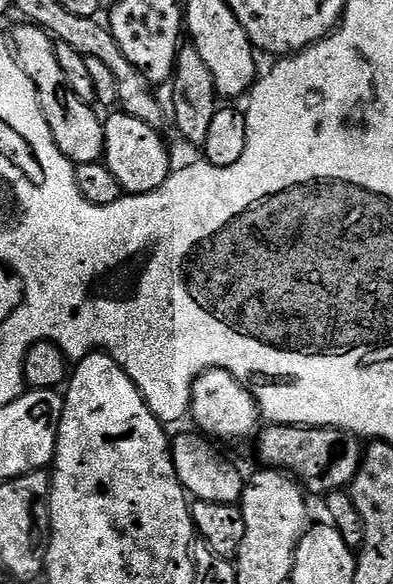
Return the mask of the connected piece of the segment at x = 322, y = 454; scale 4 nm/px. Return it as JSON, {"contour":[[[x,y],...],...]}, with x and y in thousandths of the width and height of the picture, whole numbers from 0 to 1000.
{"contour":[[[684,724],[659,735],[649,760],[672,801],[730,808],[761,822],[796,851],[883,837],[896,820],[916,810],[916,796],[926,791],[929,762],[919,748],[873,740],[868,733],[779,733],[768,726]]]}

